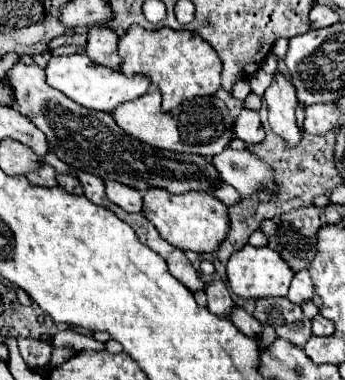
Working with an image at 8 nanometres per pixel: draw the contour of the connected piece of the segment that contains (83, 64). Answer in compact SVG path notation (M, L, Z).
M85 52L71 54L71 56L53 56L49 60L45 72L47 72L47 82L53 88L61 90L65 96L69 96L71 100L75 100L77 104L81 104L85 108L103 110L103 112L113 112L115 106L143 96L151 86L149 78L143 78L143 76L127 78L119 70L113 70L113 68L93 62Z

